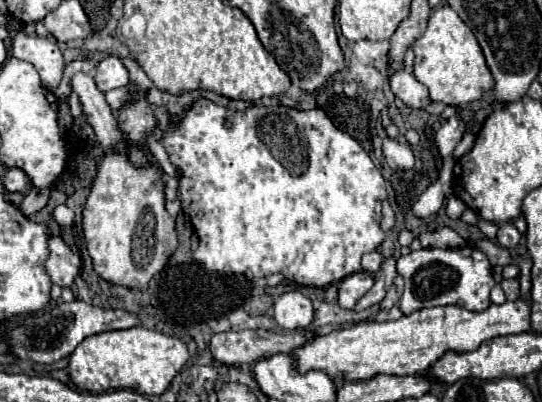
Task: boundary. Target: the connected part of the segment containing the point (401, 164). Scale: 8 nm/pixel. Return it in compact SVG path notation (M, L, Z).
M385 138L383 140L383 156L385 162L391 166L391 170L395 172L405 172L413 168L413 150L409 144L403 144L395 138Z

